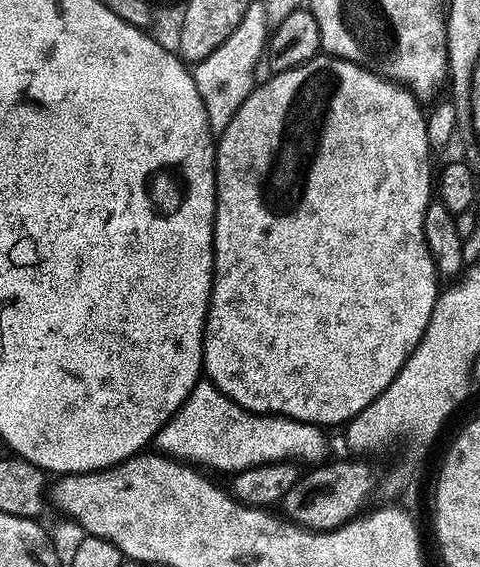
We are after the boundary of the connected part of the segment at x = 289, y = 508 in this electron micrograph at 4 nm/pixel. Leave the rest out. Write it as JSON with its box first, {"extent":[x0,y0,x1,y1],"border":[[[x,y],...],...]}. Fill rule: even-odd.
{"extent":[281,459,371,532],"border":[[[332,459],[304,471],[281,502],[286,519],[312,532],[332,532],[356,519],[364,511],[363,503],[371,496],[371,468],[359,461],[362,459],[351,459],[355,460]]]}

